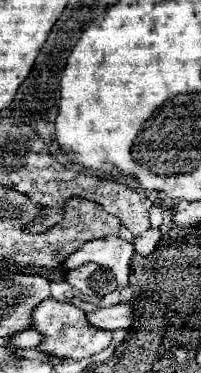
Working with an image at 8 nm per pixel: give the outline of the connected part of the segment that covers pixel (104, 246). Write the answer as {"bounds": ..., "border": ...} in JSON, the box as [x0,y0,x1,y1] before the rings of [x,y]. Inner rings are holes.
{"bounds":[65,236,133,288],"border":[[[109,236],[85,243],[65,260],[65,266],[77,268],[88,262],[109,266],[115,274],[117,286],[121,288],[129,282],[129,266],[133,254],[133,244],[118,236]]]}

